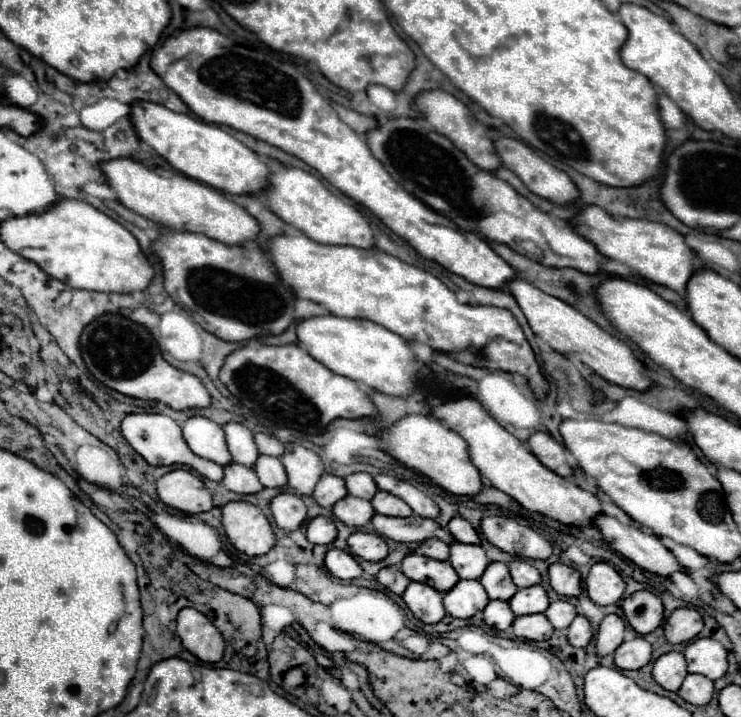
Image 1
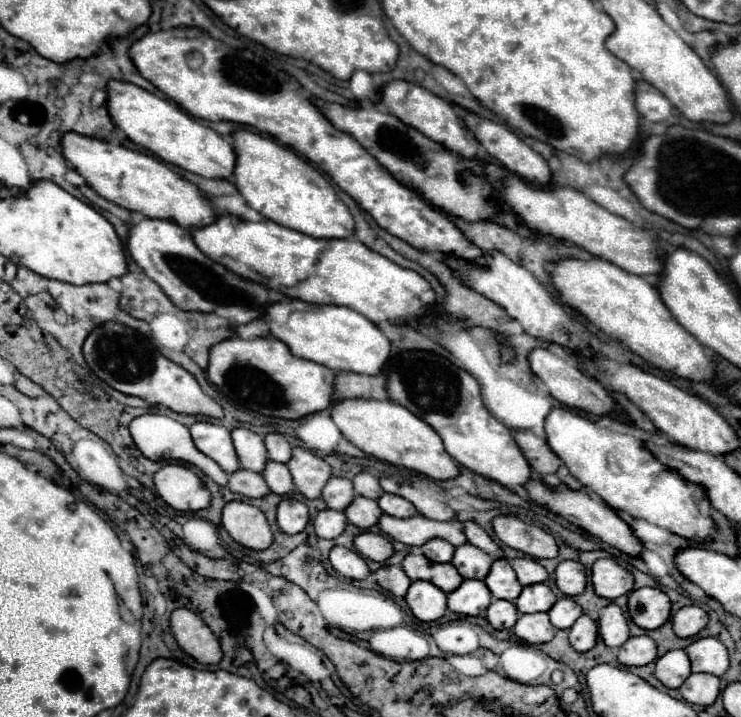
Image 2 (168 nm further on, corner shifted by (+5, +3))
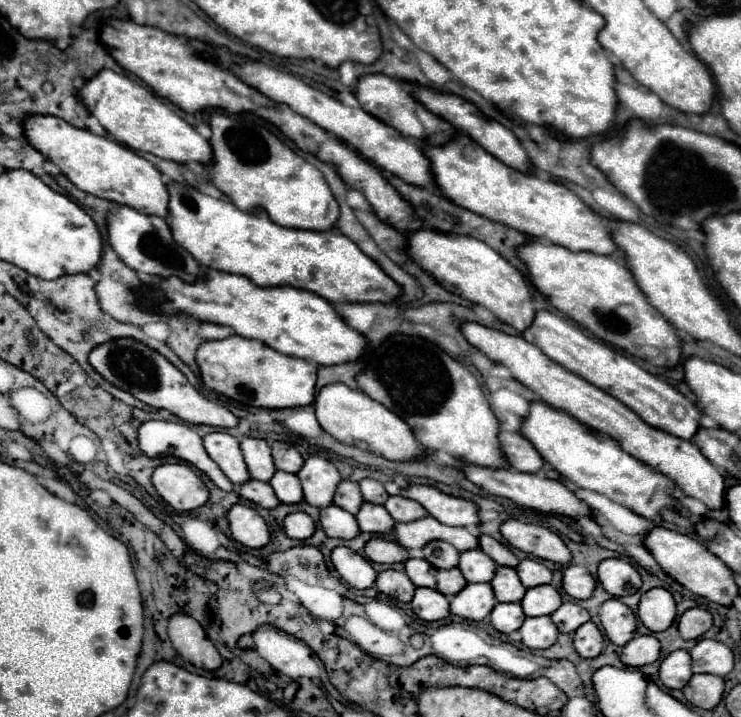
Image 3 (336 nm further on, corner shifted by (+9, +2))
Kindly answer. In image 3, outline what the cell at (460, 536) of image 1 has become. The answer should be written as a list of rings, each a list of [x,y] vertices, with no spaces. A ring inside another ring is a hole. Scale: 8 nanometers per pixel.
[[[481,534],[479,536],[479,548],[487,554],[487,556],[491,556],[499,566],[511,566],[511,568],[515,568],[517,566],[517,556],[507,548],[507,546],[503,546],[501,542],[497,542],[495,538],[491,538],[491,536],[487,536],[487,534]]]

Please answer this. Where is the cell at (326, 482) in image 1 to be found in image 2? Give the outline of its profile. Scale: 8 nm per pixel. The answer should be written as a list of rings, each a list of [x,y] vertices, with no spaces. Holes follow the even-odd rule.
[[[331,477],[329,483],[325,485],[321,497],[323,497],[323,501],[327,503],[329,509],[345,511],[349,507],[349,503],[353,501],[353,497],[355,497],[355,489],[353,489],[353,483],[349,479]]]

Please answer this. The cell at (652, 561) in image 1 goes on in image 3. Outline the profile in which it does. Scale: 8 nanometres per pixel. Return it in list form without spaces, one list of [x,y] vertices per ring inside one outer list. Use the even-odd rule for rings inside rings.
[[[467,466],[465,468],[465,476],[481,486],[483,490],[487,490],[489,494],[495,496],[503,496],[509,498],[513,502],[517,502],[523,508],[533,508],[539,512],[549,512],[549,514],[559,514],[559,516],[567,516],[567,518],[591,518],[593,520],[593,510],[579,500],[567,486],[563,486],[559,480],[549,480],[537,474],[523,474],[523,472],[513,472],[511,468],[477,468],[477,466]]]

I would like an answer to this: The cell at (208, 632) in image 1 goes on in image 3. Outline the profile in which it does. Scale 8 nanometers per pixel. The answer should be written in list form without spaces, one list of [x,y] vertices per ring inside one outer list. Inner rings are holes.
[[[173,614],[169,618],[169,638],[173,648],[197,668],[215,670],[223,662],[213,642],[205,636],[201,624],[189,614]]]

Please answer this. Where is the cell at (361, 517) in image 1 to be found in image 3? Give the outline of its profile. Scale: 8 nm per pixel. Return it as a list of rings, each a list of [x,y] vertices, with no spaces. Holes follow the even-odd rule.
[[[363,502],[355,518],[359,522],[361,532],[371,532],[371,534],[391,532],[395,524],[395,520],[389,516],[389,512],[383,506],[377,506],[371,502]]]

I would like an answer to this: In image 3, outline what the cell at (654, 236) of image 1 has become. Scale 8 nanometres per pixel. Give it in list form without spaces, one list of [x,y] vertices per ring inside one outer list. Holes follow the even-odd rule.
[[[457,132],[457,136],[441,148],[427,146],[425,154],[431,160],[439,190],[457,206],[569,250],[625,258],[621,256],[621,248],[613,248],[613,240],[609,240],[613,226],[601,220],[601,216],[595,214],[575,192],[553,180],[541,180],[533,174],[523,174],[505,166],[467,134]]]

